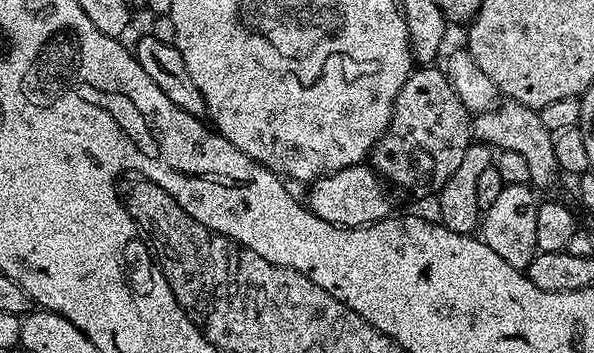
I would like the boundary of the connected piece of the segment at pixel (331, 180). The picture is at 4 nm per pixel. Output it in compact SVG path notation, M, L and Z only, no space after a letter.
M366 163L354 164L314 181L306 193L305 204L314 216L338 228L363 228L392 215L393 208L386 190L384 181L373 168Z

